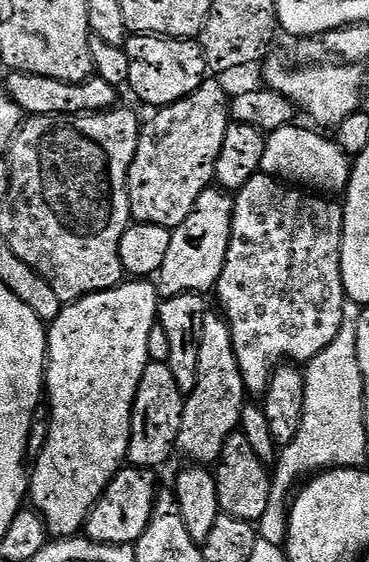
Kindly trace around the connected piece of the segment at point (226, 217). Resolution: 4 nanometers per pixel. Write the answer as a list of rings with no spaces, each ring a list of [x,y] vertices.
[[[210,187],[199,195],[191,215],[183,219],[183,223],[173,230],[171,247],[167,251],[167,259],[163,259],[163,267],[155,275],[158,298],[174,297],[184,293],[204,294],[205,289],[212,290],[217,284],[219,275],[223,271],[223,263],[227,259],[227,247],[233,238],[233,203],[234,198],[220,187]]]

